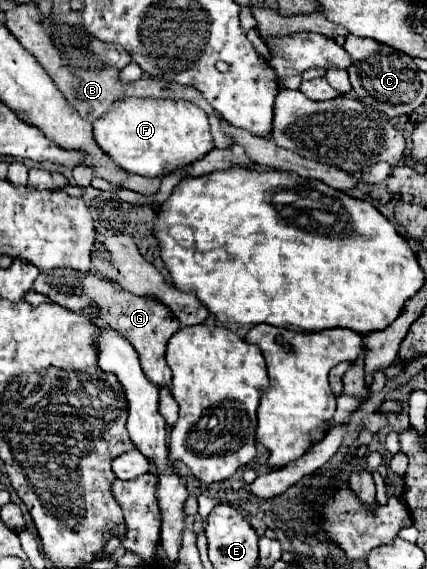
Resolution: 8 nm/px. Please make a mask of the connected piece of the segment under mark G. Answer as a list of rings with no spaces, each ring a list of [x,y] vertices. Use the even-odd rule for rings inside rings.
[[[53,269],[53,271],[43,271],[37,275],[37,279],[33,281],[33,291],[47,295],[53,303],[81,313],[85,305],[97,305],[97,315],[119,335],[123,335],[125,339],[129,339],[129,343],[135,347],[139,359],[141,359],[141,367],[145,371],[145,375],[149,377],[151,383],[155,383],[157,387],[169,385],[171,383],[171,369],[165,361],[165,347],[167,341],[171,339],[171,335],[175,331],[179,331],[181,323],[179,319],[173,315],[173,311],[161,303],[159,299],[153,297],[139,297],[133,295],[125,289],[115,289],[109,281],[101,279],[99,275],[91,275],[91,273],[79,273],[73,269]]]

